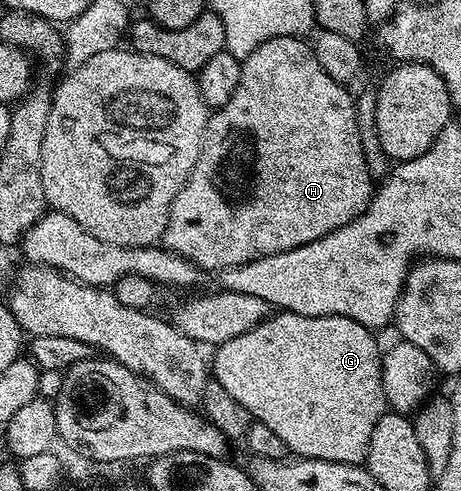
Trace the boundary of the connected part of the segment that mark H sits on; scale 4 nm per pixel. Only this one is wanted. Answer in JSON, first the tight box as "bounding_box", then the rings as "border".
{"bounding_box":[161,35,373,273],"border":[[[297,35],[273,37],[257,45],[257,49],[253,49],[253,53],[249,53],[246,59],[242,60],[242,65],[237,93],[229,97],[226,105],[210,112],[207,128],[203,131],[203,148],[199,151],[197,165],[171,203],[168,229],[161,240],[162,246],[167,250],[174,255],[185,257],[203,273],[218,273],[230,267],[245,265],[249,261],[257,261],[261,257],[269,257],[273,253],[285,253],[289,249],[309,245],[341,229],[341,225],[349,225],[349,221],[353,221],[367,208],[373,194],[371,171],[367,168],[367,155],[363,152],[363,139],[359,136],[361,120],[355,112],[356,96],[351,96],[347,92],[350,90],[344,84],[333,81],[333,77],[329,77],[329,73],[325,73],[325,69],[317,65],[315,48],[306,38]]]}

